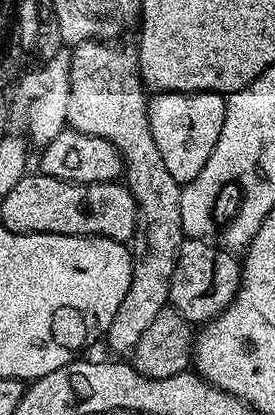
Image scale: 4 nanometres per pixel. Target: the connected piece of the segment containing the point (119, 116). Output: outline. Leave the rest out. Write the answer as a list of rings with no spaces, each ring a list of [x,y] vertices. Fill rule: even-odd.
[[[82,41],[71,49],[67,124],[85,135],[97,135],[97,139],[105,139],[113,143],[113,147],[117,147],[123,157],[126,187],[139,208],[139,228],[133,238],[133,275],[129,291],[121,301],[117,315],[113,315],[113,323],[105,334],[105,342],[107,341],[115,355],[127,355],[135,350],[149,323],[153,323],[153,319],[157,319],[157,315],[161,315],[161,311],[168,308],[169,287],[179,249],[185,240],[181,227],[181,186],[177,179],[173,179],[173,175],[169,175],[169,167],[165,167],[165,162],[161,160],[161,151],[157,151],[157,143],[151,138],[151,119],[147,115],[148,100],[143,79],[139,75],[139,62],[132,50],[130,53],[129,50],[122,49],[119,43],[109,41]]]

